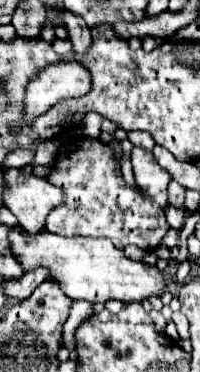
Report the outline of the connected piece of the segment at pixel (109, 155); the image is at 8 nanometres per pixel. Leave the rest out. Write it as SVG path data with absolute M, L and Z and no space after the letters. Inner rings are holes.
M83 137L75 141L73 147L71 143L63 145L51 165L47 181L63 189L65 197L63 205L49 213L45 229L63 237L107 237L117 245L117 249L125 249L129 243L135 243L143 251L153 251L159 247L169 229L169 223L165 221L165 207L169 205L167 187L171 175L155 161L153 153L143 147L133 147L131 159L135 187L125 183L111 147L103 141Z

